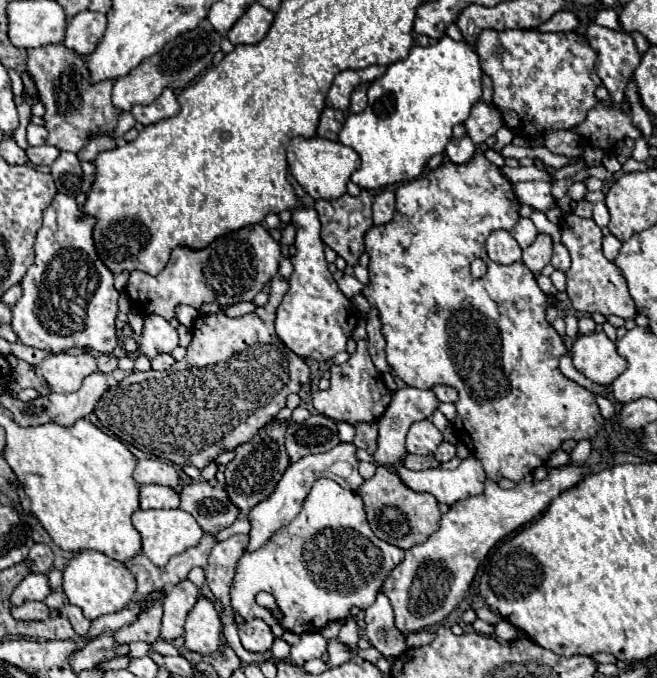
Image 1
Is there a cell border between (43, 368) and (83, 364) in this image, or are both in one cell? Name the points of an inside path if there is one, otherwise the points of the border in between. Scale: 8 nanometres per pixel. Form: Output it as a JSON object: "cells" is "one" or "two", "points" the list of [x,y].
{"cells":"one","points":[[54,361],[73,368]]}

